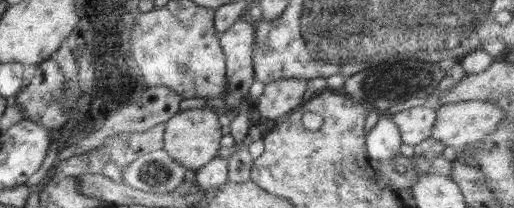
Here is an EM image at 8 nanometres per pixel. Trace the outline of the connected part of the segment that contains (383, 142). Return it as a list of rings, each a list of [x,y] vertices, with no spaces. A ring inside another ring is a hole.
[[[385,114],[381,115],[376,125],[365,134],[365,145],[373,159],[384,160],[400,154],[402,143],[398,125]]]

